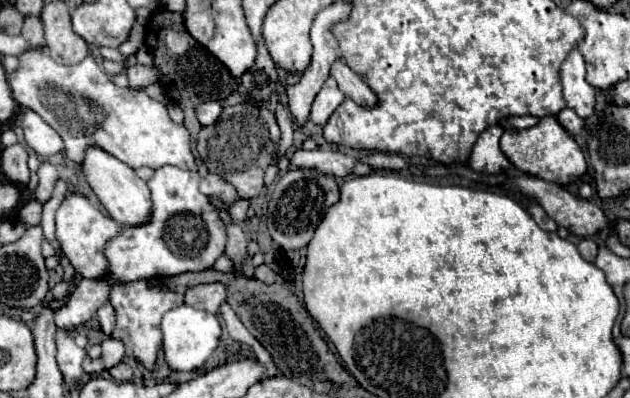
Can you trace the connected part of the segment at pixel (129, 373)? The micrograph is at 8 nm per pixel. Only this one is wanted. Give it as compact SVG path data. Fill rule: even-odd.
M125 361L117 363L115 367L111 367L109 373L111 373L111 377L113 377L115 381L131 381L131 379L133 379L133 369L131 369L131 365L127 365Z

